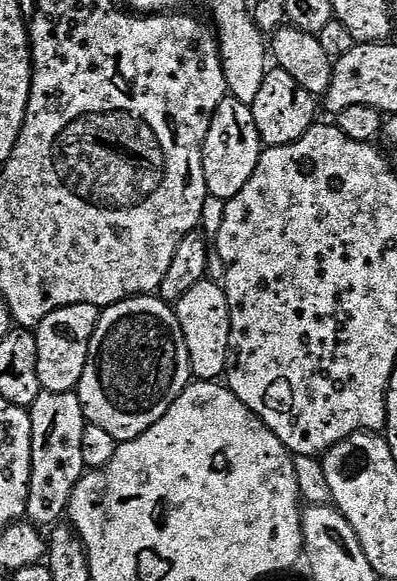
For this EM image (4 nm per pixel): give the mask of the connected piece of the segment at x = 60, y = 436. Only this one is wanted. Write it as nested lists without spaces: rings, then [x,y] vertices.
[[[40,392],[39,398],[29,406],[31,415],[31,494],[27,500],[26,520],[36,527],[54,526],[64,520],[71,504],[71,496],[77,483],[85,472],[81,455],[81,438],[85,436],[87,418],[79,402],[78,392],[49,393]]]

